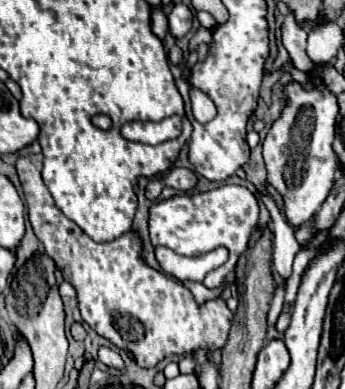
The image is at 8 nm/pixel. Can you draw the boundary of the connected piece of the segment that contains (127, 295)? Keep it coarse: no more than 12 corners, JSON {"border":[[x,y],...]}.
{"border":[[41,154],[17,162],[31,226],[81,316],[135,362],[223,348],[199,308],[143,264],[133,232],[91,240],[57,208]]}

